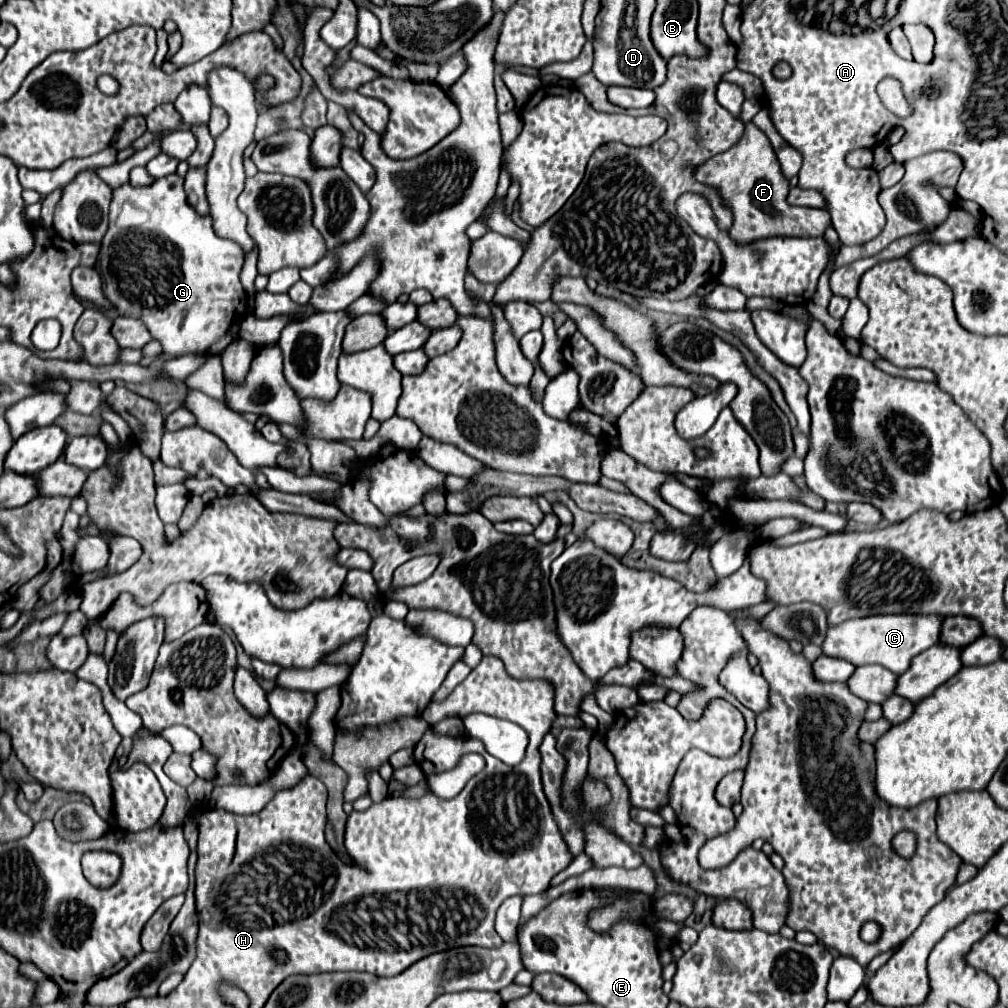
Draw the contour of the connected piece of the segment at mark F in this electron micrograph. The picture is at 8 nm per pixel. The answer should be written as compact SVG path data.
M752 121L746 123L746 135L742 137L742 141L738 141L738 145L694 167L694 177L706 185L714 185L720 189L722 197L734 211L734 225L730 229L730 235L738 243L774 235L822 237L832 223L826 209L788 205L786 193L790 181L782 175L780 163L768 137L758 127L754 127Z

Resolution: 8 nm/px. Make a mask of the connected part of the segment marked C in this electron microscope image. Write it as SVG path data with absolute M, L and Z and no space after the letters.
M874 615L864 619L850 619L836 627L830 627L826 639L822 641L822 653L828 657L850 661L852 665L862 665L862 661L900 661L900 663L878 663L888 671L900 675L910 665L910 659L924 649L938 643L942 619L936 617L916 617L916 615Z

